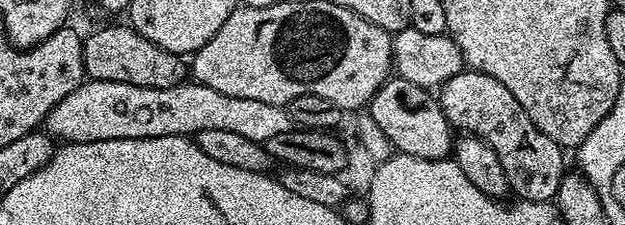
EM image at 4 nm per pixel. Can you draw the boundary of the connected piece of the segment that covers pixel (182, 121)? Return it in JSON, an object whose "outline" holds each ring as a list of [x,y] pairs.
{"outline":[[[86,80],[67,99],[63,99],[45,117],[44,132],[61,143],[95,143],[107,139],[147,139],[175,135],[189,137],[199,131],[222,130],[244,135],[246,139],[263,143],[283,131],[294,128],[293,118],[283,105],[259,103],[259,99],[235,99],[235,95],[223,95],[223,91],[211,91],[211,87],[196,83],[182,83],[175,87],[135,87],[131,83]]]}

